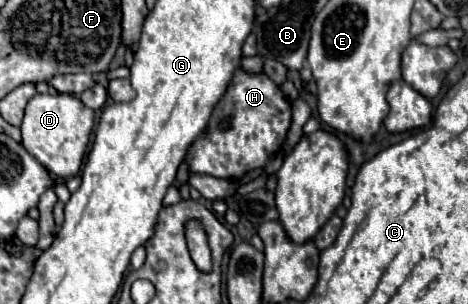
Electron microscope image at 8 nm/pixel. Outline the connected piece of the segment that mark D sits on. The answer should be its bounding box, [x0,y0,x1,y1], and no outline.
[20,94,94,178]

